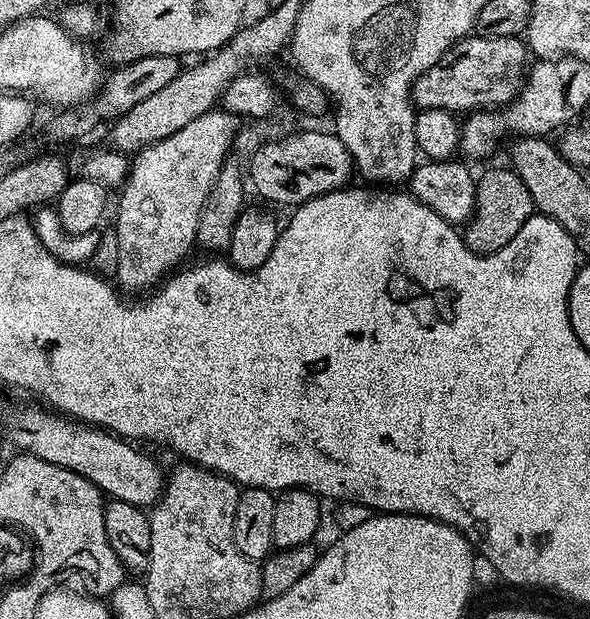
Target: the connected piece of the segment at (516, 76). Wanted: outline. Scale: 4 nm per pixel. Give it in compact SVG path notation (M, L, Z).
M469 35L452 45L437 64L417 78L412 86L412 103L420 110L441 108L453 114L499 109L511 104L524 87L529 60L530 53L523 39Z

